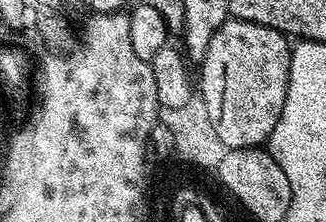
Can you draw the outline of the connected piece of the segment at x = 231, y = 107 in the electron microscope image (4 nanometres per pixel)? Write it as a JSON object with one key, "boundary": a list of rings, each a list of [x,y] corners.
{"boundary":[[[227,20],[219,31],[215,31],[215,35],[211,35],[207,55],[199,62],[199,97],[205,100],[203,109],[209,113],[215,132],[226,149],[252,149],[268,142],[271,131],[275,131],[275,123],[279,123],[279,115],[287,99],[290,52],[291,41],[286,34],[250,21]]]}

